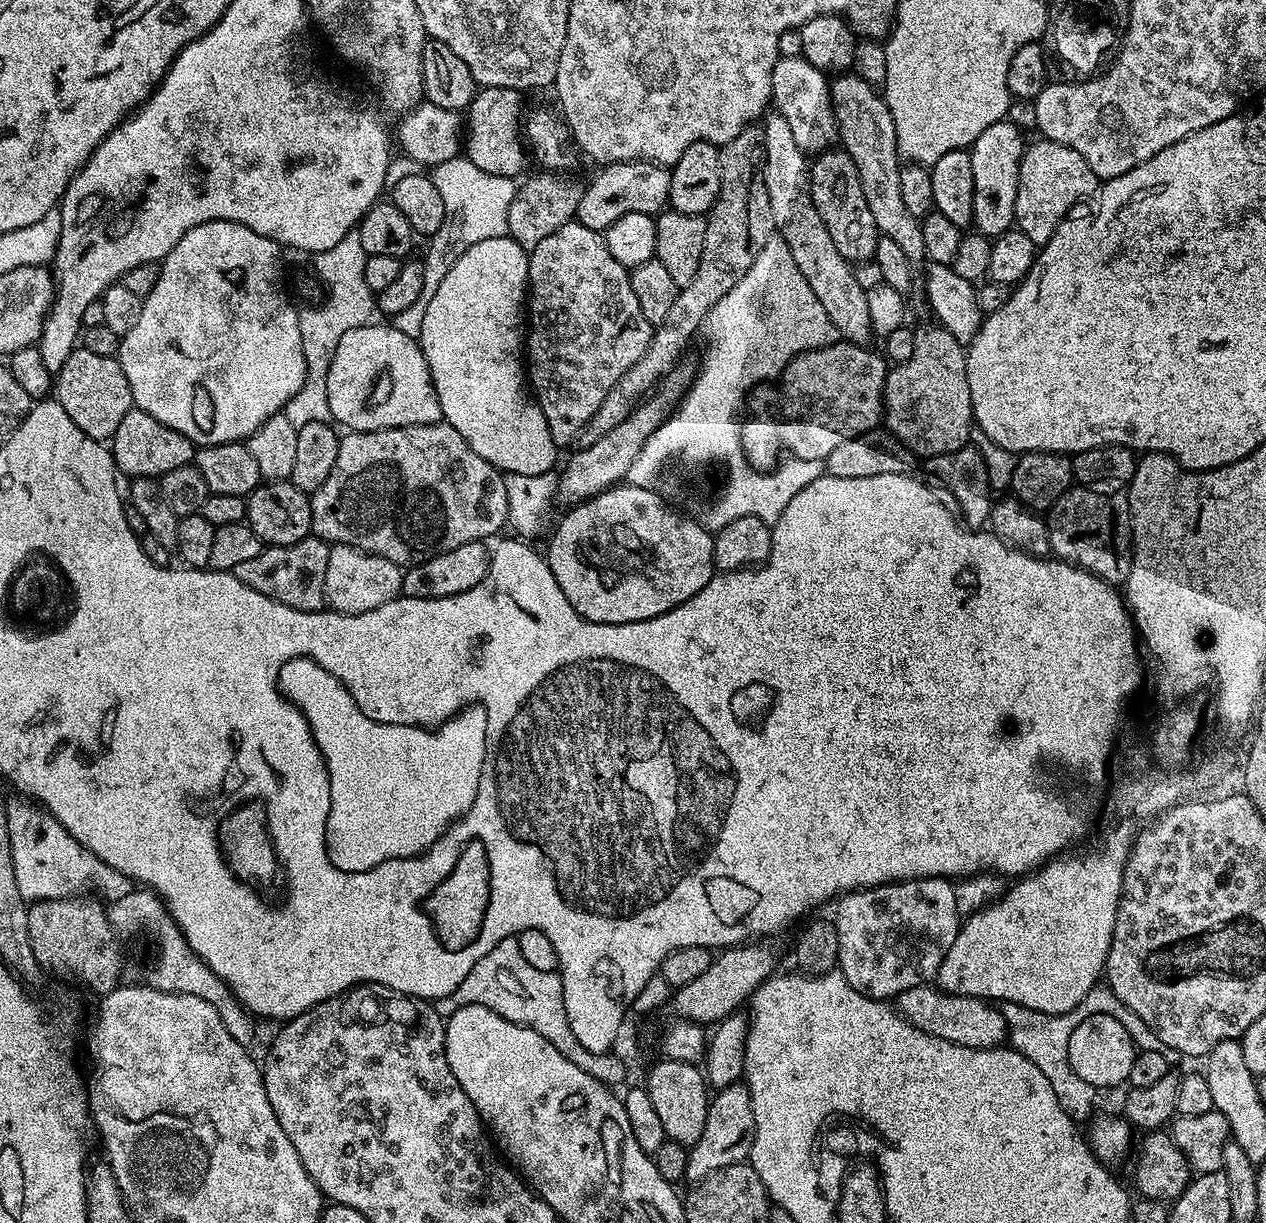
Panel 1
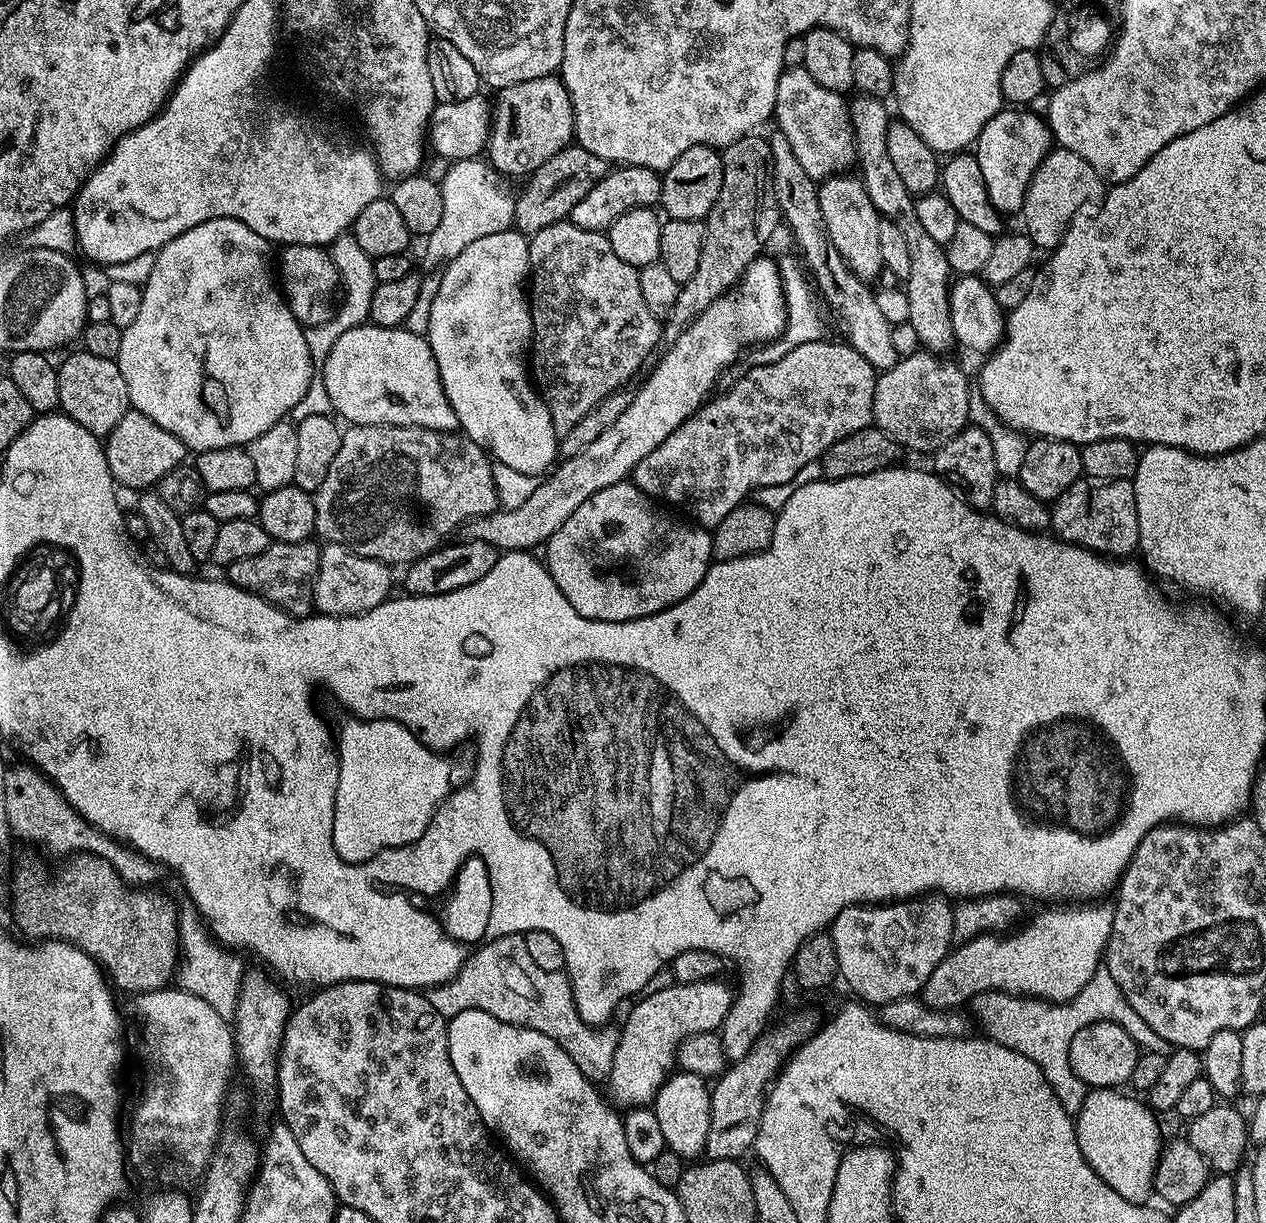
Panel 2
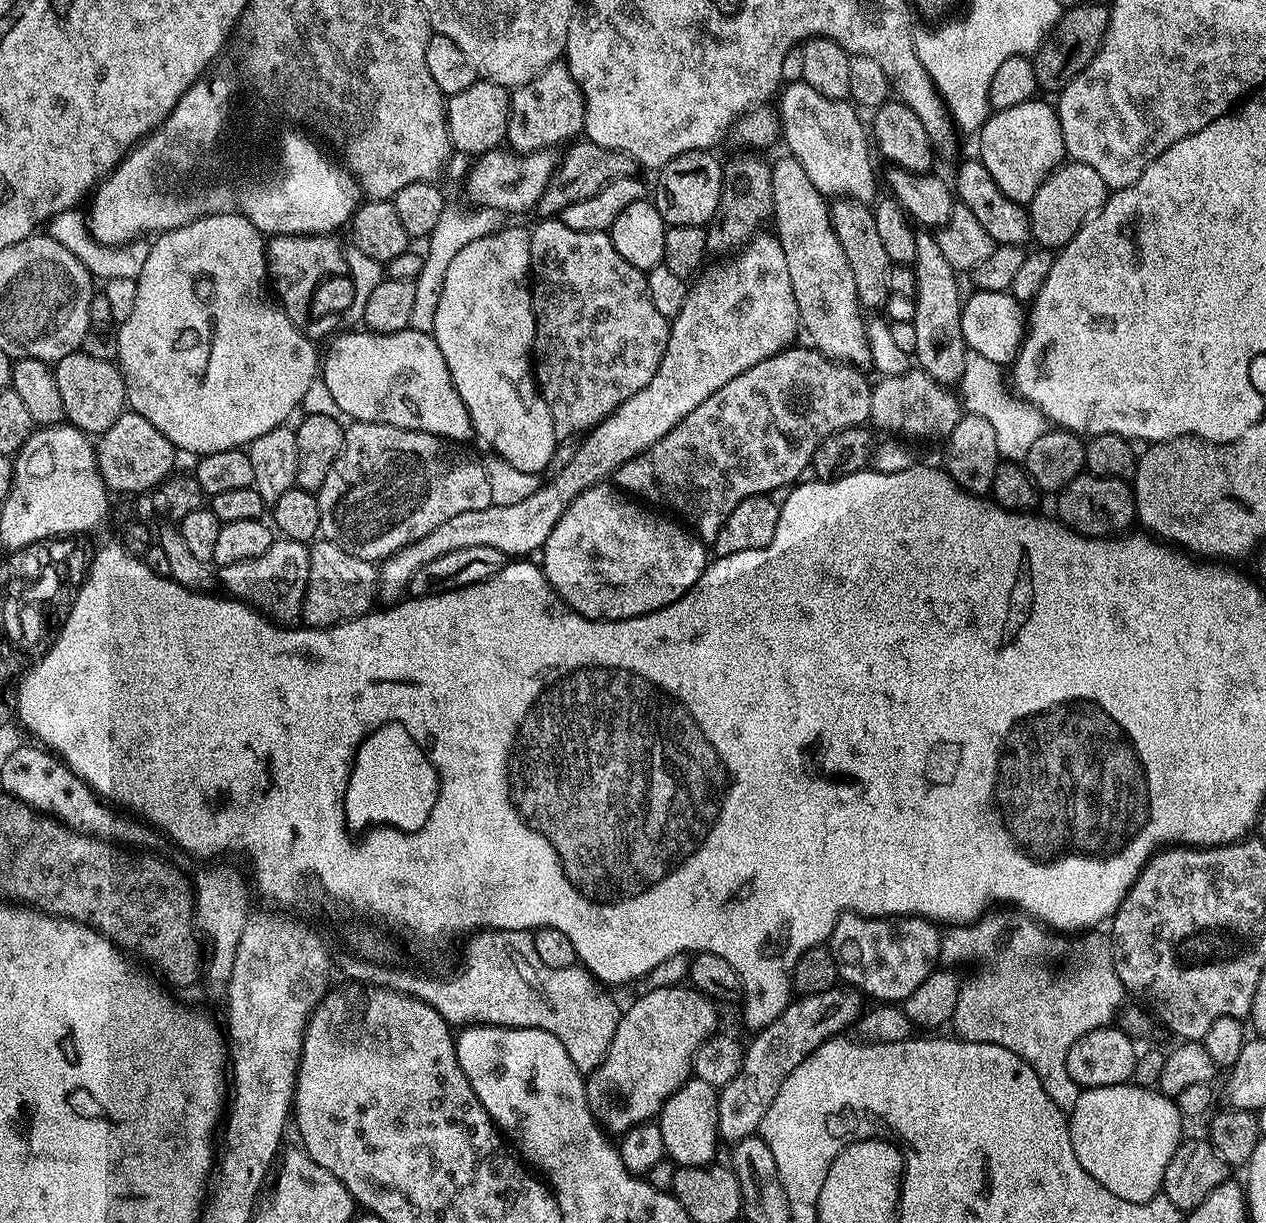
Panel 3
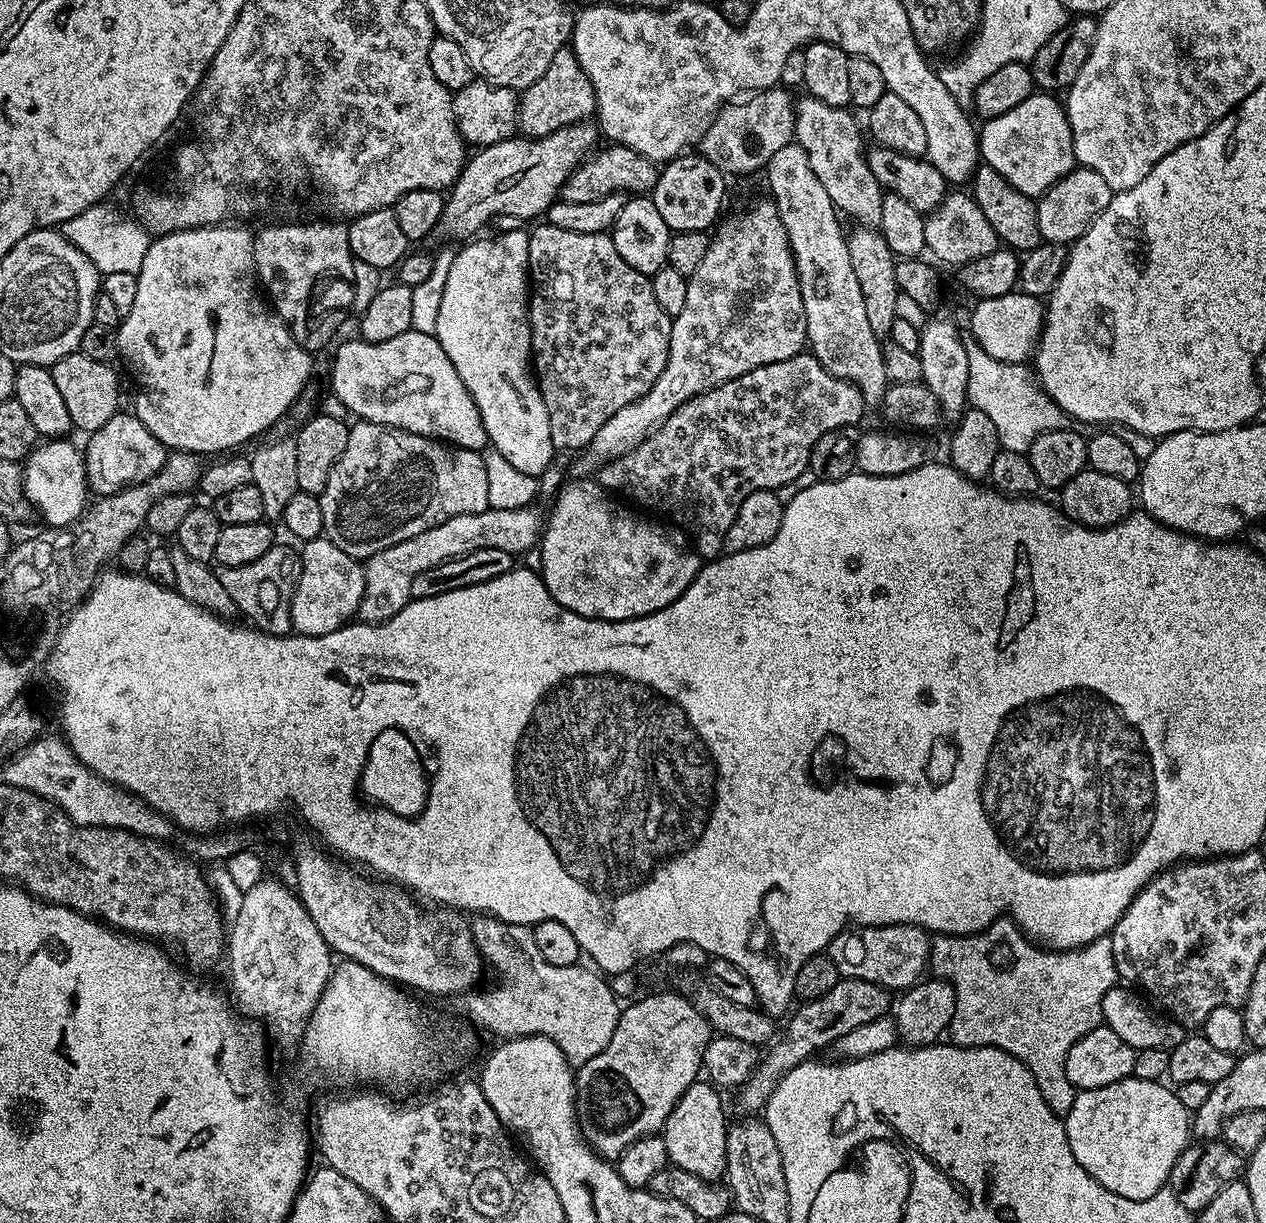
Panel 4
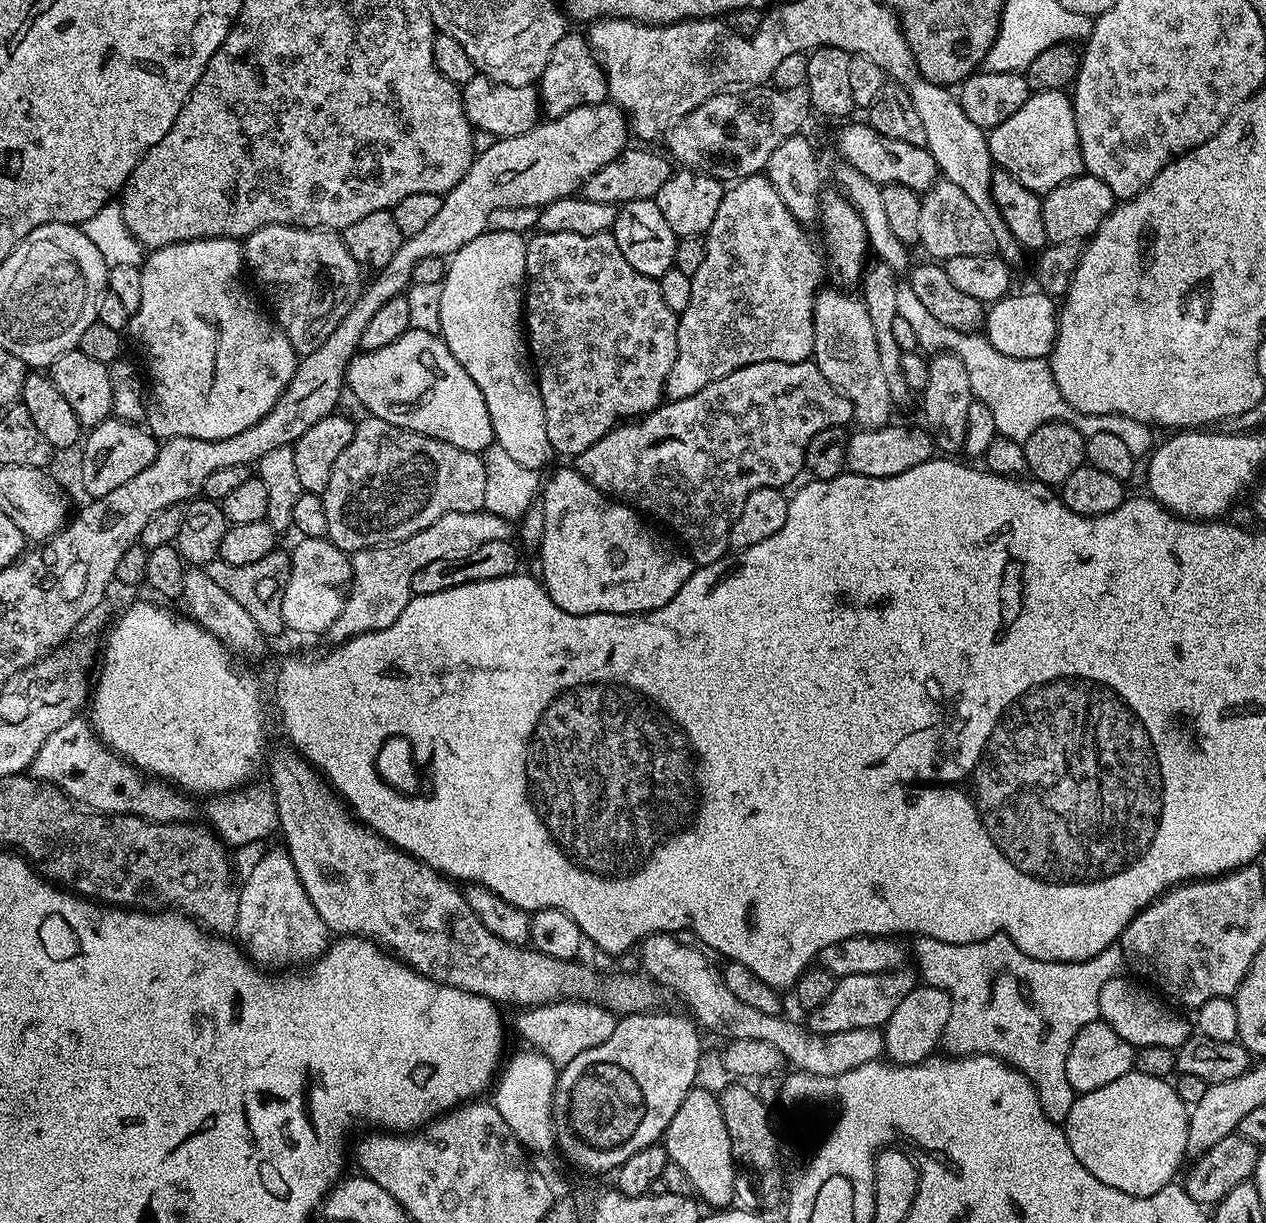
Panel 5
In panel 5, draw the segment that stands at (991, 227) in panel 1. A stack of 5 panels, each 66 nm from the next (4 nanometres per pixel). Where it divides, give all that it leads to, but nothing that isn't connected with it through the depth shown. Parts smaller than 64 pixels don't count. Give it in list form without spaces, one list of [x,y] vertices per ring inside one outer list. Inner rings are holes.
[[[1033,91],[1021,108],[1014,110],[1010,118],[995,124],[987,133],[988,149],[992,155],[992,163],[997,169],[1011,174],[1026,186],[1026,190],[1037,194],[1047,194],[1059,184],[1081,175],[1084,168],[1084,156],[1080,153],[1080,135],[1076,125],[1076,109],[1074,100],[1067,91]]]

